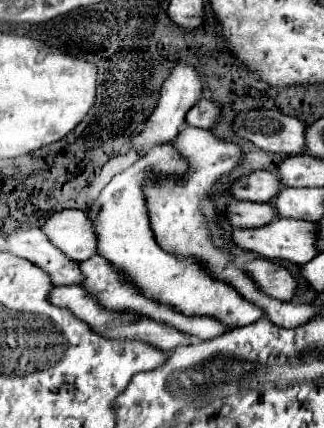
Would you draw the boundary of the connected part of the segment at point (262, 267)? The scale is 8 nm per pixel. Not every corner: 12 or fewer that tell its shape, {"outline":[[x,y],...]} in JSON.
{"outline":[[257,258],[245,272],[263,292],[291,300],[295,274],[271,260]]}

